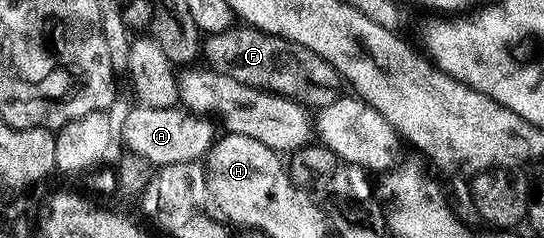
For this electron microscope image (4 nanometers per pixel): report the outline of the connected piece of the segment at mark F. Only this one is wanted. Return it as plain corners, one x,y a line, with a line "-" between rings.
233,25
224,32
212,32
207,34
200,43
200,55
205,66
216,73
224,73
232,77
232,81
240,81
244,85
252,85
261,91
270,91
274,95
283,95
292,101
301,103
307,109
317,109
324,105
332,105
335,99
339,98
338,83
340,76
324,57
312,53
304,45
296,45
279,35
269,35
258,31
249,25

